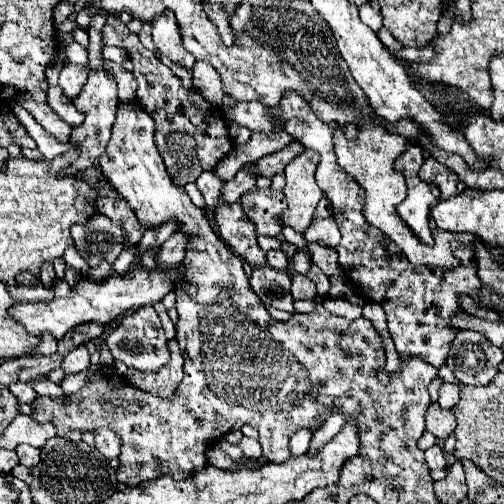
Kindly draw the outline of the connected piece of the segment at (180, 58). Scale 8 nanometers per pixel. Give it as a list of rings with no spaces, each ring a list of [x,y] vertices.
[[[171,12],[163,14],[163,16],[157,16],[153,20],[151,28],[153,28],[153,42],[159,48],[159,52],[165,54],[177,66],[185,66],[185,68],[193,70],[195,58],[191,54],[187,54],[187,50],[183,48],[179,28],[177,28]]]

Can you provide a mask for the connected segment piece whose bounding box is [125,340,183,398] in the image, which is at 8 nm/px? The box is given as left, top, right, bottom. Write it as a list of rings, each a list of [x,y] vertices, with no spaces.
[[[177,340],[169,342],[169,352],[171,358],[167,366],[163,366],[159,372],[139,372],[135,368],[129,368],[125,374],[127,380],[145,392],[151,392],[153,396],[161,396],[161,398],[173,396],[175,386],[183,378],[183,354],[179,350]]]

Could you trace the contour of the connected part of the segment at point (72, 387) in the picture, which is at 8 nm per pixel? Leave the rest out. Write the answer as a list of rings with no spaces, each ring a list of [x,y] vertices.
[[[91,360],[91,368],[87,372],[79,372],[75,376],[65,376],[61,380],[61,384],[59,384],[61,390],[63,390],[63,394],[75,394],[79,388],[83,388],[85,378],[87,378],[87,374],[91,374],[91,370],[95,370],[95,360]]]

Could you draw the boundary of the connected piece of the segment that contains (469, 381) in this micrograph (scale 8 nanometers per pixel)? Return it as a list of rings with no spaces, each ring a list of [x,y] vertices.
[[[457,332],[451,340],[447,366],[467,386],[485,386],[499,372],[501,348],[483,340],[479,332]]]

